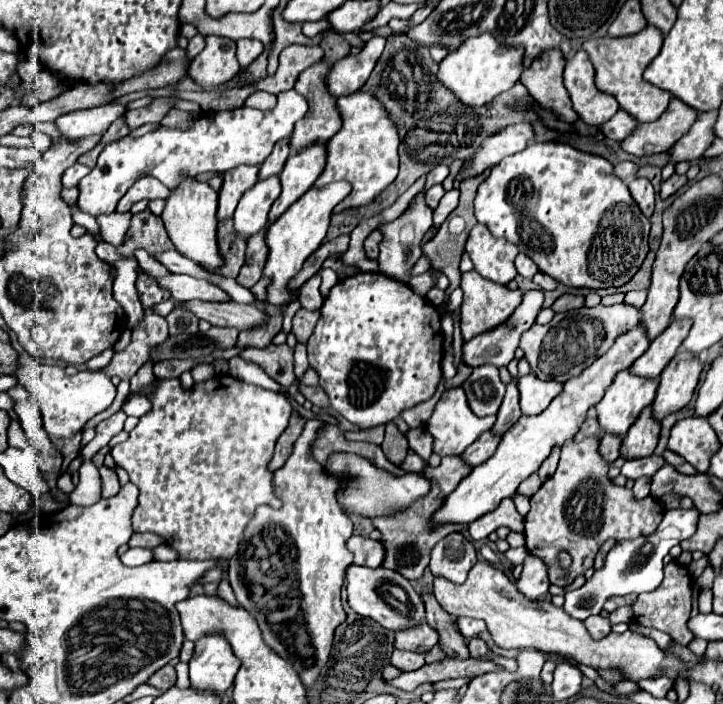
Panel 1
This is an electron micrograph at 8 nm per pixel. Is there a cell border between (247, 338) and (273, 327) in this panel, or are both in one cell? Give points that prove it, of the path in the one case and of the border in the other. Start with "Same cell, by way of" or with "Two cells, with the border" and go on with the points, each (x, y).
Same cell, by way of (260, 334)

